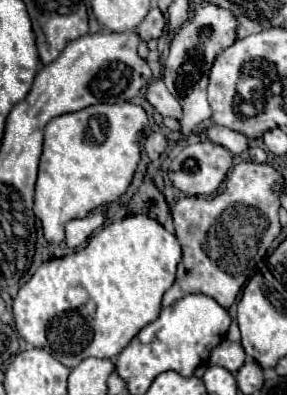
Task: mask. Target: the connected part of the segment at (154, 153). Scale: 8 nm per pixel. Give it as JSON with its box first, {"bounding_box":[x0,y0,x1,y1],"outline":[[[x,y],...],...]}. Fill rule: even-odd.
{"bounding_box":[145,132,167,160],"outline":[[[151,132],[145,136],[145,150],[151,160],[159,160],[167,150],[167,138],[161,132]]]}

